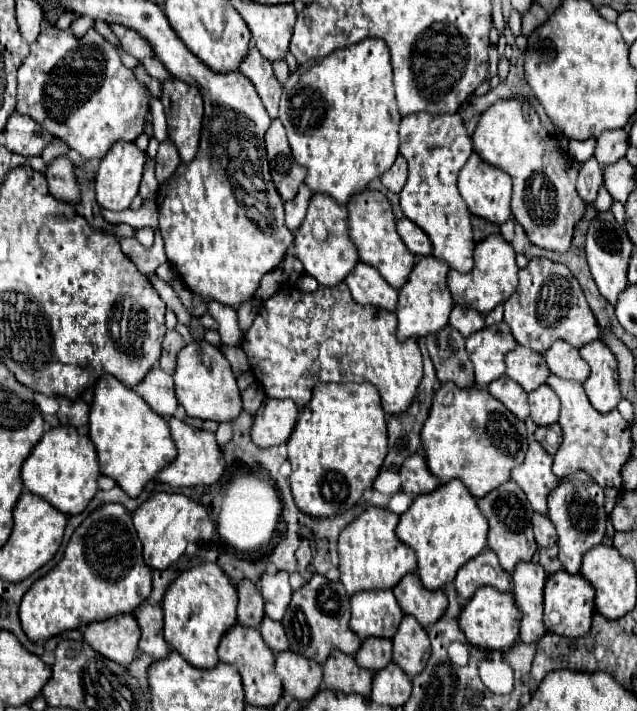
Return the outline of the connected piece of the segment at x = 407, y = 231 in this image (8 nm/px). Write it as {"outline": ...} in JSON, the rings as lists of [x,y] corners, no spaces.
{"outline":[[[404,217],[404,219],[396,221],[396,229],[398,229],[398,235],[402,237],[402,241],[406,243],[406,247],[414,255],[430,255],[432,253],[432,245],[430,245],[426,233],[420,231],[418,225],[414,225],[412,221],[408,221]]]}

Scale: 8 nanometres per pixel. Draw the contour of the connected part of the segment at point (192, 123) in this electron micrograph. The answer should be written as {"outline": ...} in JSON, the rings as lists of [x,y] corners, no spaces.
{"outline":[[[180,79],[164,81],[162,103],[168,119],[168,137],[178,147],[184,163],[190,163],[198,151],[204,103],[200,91]]]}

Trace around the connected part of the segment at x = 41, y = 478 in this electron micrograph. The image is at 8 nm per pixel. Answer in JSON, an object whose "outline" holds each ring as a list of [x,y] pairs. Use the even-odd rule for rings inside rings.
{"outline":[[[62,425],[46,431],[22,465],[24,489],[36,493],[38,497],[44,497],[64,515],[78,515],[88,507],[98,491],[98,477],[100,469],[96,449],[92,441],[86,435],[80,435],[72,425]]]}

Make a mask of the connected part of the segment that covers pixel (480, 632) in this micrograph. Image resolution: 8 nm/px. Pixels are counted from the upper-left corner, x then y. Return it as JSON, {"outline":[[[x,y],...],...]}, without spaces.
{"outline":[[[480,587],[476,595],[466,603],[466,607],[460,613],[460,629],[464,631],[468,643],[480,649],[494,649],[494,651],[504,651],[510,649],[520,631],[520,609],[514,601],[512,593],[502,593],[494,587]]]}

